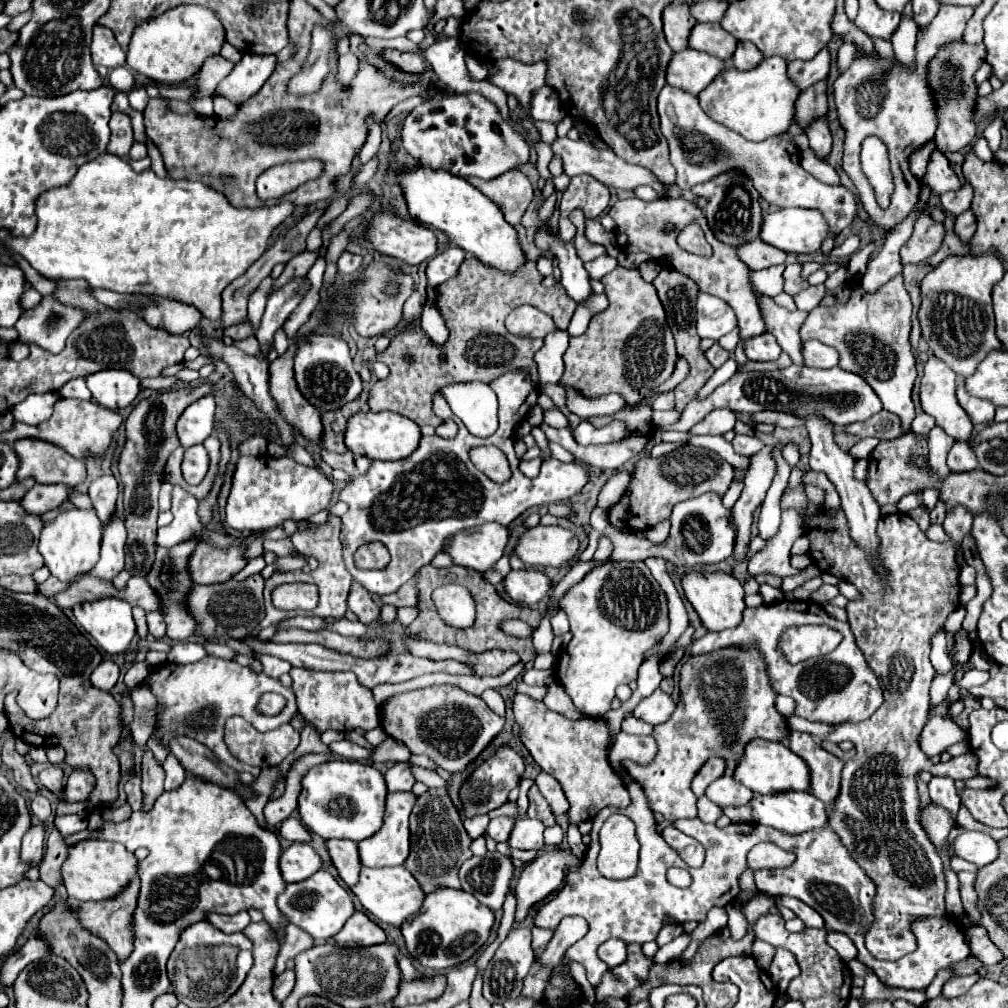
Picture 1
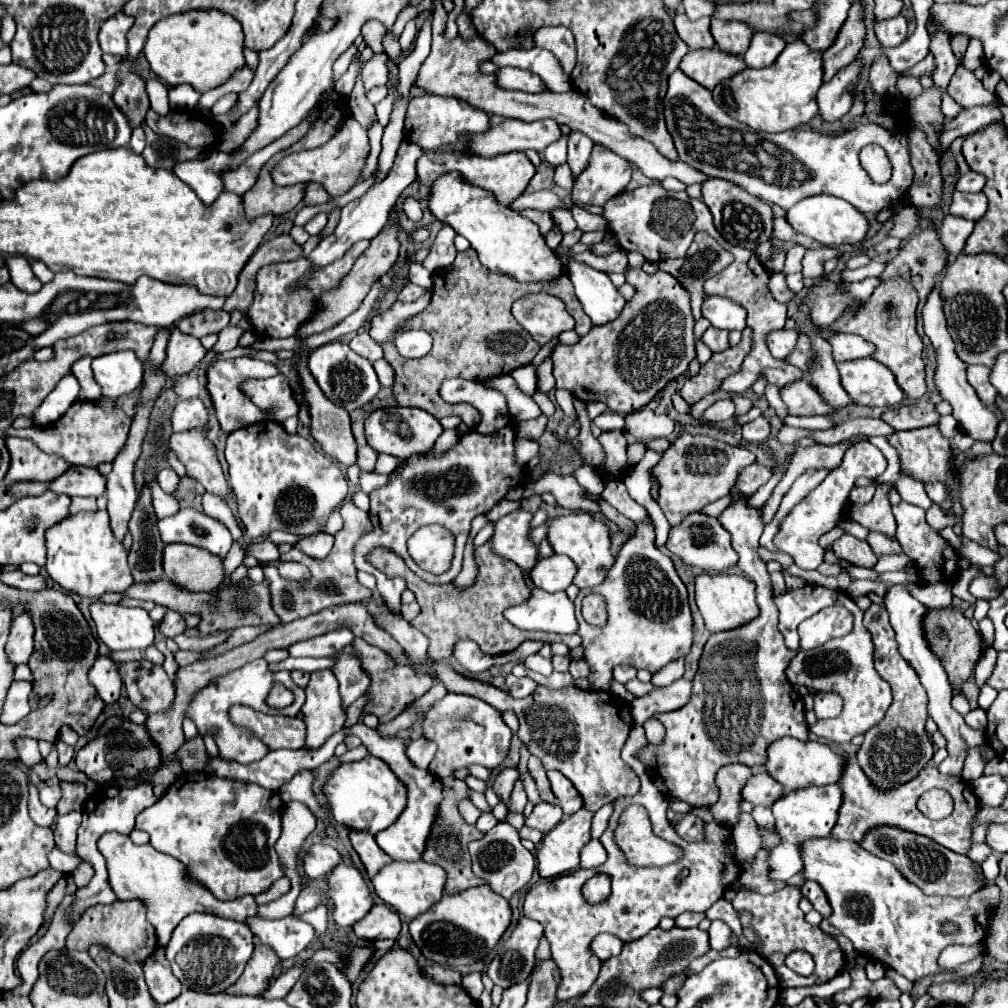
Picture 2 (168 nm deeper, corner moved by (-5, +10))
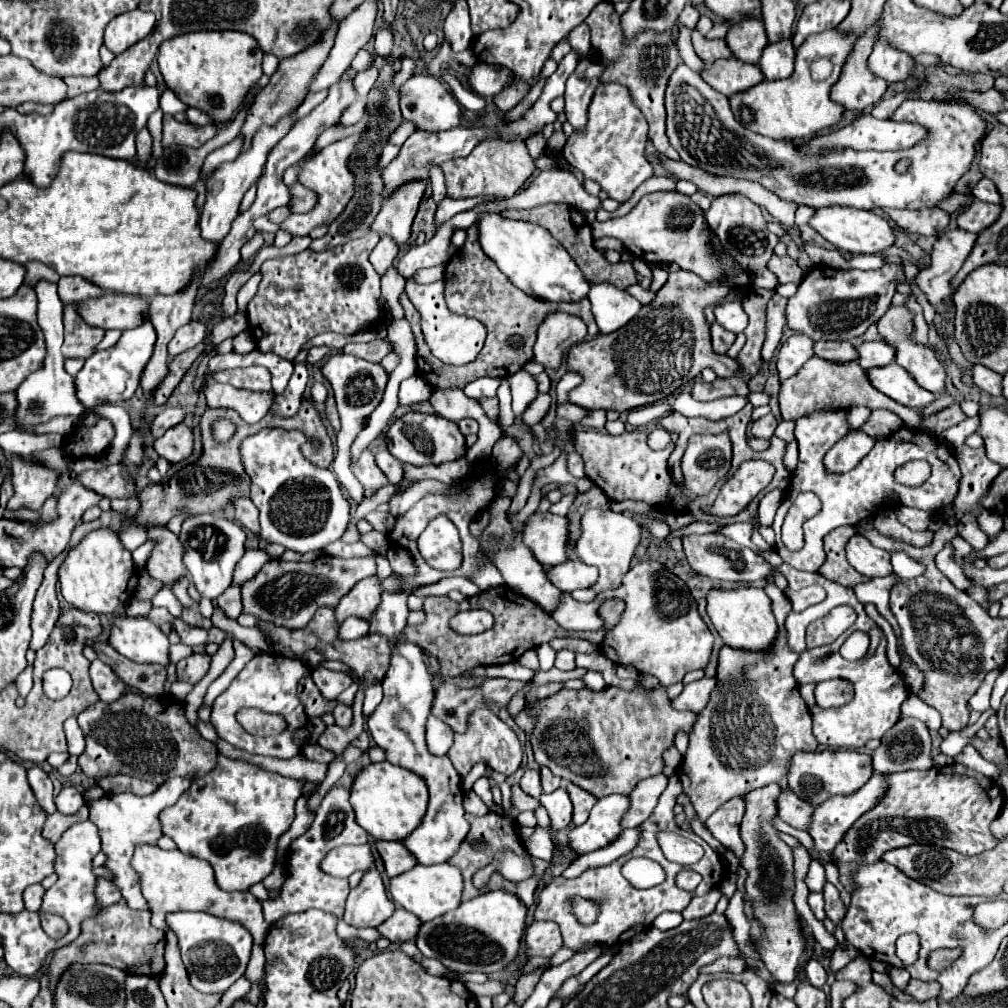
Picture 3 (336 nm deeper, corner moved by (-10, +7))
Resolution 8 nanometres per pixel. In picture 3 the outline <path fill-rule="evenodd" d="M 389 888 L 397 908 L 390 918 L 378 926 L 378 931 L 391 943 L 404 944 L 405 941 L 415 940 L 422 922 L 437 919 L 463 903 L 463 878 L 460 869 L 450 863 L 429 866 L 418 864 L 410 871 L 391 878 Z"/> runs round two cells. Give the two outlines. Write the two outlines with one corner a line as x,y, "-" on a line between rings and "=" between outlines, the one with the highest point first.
450,863
429,866
418,864
410,871
391,878
389,888
395,906
414,913
422,922
437,919
437,917
457,909
463,903
463,878
460,869
=
397,906
394,914
378,926
378,931
391,943
404,944
405,941
415,940
421,926
422,921
417,915

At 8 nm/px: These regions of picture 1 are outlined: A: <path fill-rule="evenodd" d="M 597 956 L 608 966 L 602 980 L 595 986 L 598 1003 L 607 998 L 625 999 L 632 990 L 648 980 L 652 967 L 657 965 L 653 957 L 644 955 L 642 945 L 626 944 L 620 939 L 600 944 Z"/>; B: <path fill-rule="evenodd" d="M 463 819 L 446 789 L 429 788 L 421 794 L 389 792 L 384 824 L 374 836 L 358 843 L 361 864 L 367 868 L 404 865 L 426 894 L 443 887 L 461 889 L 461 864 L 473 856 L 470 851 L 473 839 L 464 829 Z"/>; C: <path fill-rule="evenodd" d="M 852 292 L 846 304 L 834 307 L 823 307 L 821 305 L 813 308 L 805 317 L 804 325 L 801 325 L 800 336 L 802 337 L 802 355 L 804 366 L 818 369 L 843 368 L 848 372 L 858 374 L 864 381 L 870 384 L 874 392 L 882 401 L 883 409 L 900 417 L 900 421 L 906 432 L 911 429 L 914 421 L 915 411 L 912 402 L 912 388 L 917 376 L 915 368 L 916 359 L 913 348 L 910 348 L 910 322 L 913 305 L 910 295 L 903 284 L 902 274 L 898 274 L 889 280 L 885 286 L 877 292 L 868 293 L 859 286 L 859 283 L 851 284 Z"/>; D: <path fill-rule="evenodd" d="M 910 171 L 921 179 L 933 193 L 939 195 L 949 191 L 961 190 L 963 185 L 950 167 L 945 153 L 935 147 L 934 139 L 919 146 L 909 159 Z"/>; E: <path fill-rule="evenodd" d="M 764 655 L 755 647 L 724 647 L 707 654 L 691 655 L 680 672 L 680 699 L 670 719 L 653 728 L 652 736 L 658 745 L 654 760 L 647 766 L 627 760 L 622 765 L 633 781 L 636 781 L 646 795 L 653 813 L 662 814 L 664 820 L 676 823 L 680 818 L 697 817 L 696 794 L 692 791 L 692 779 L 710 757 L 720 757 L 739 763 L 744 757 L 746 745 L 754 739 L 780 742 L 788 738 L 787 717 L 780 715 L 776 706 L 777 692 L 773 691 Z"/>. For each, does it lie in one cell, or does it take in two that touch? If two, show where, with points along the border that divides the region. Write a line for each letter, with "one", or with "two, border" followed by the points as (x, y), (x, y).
A: two, border (627, 944), (626, 959), (608, 968)
B: two, border (418, 794), (409, 813), (410, 844), (408, 855), (403, 864)
C: two, border (803, 341), (816, 339), (833, 347), (839, 354), (838, 365)
D: two, border (936, 148), (929, 157), (922, 179)
E: one

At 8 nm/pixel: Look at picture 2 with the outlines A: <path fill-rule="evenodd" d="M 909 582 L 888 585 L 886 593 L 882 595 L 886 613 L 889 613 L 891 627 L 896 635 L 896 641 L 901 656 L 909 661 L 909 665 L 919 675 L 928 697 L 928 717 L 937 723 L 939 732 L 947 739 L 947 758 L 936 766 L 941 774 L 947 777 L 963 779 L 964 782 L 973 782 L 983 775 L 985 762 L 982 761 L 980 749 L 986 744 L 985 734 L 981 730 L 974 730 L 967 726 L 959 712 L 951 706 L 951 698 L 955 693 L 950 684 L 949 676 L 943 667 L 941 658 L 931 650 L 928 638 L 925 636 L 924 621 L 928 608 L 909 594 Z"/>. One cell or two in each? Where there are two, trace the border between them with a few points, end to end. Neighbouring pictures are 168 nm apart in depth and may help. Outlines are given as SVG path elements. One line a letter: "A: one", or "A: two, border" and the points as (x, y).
A: two, border (980, 748), (973, 747), (967, 752), (961, 772), (962, 778)

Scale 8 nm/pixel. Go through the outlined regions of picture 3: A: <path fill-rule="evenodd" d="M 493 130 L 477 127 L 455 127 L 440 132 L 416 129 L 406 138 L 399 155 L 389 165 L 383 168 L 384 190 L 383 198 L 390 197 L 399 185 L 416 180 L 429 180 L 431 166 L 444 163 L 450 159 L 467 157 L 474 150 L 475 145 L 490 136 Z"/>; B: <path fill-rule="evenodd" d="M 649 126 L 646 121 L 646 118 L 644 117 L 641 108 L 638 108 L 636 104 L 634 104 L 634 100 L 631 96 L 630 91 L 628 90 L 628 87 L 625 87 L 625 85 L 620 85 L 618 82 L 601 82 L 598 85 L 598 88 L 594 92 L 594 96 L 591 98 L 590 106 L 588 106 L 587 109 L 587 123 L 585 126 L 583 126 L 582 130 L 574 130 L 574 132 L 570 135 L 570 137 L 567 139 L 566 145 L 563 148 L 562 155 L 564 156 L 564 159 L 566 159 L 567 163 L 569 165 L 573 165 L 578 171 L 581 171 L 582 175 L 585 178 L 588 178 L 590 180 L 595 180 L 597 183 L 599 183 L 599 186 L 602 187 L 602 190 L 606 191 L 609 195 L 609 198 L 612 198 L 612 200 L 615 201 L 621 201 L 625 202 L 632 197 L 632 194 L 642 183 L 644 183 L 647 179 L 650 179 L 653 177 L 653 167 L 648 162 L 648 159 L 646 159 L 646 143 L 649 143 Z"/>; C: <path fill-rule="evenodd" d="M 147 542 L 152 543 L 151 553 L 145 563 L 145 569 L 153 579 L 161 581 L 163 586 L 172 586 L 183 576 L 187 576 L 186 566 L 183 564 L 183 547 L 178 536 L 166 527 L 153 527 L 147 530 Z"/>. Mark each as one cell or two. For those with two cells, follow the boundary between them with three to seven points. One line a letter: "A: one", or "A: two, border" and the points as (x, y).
A: one
B: one
C: one

